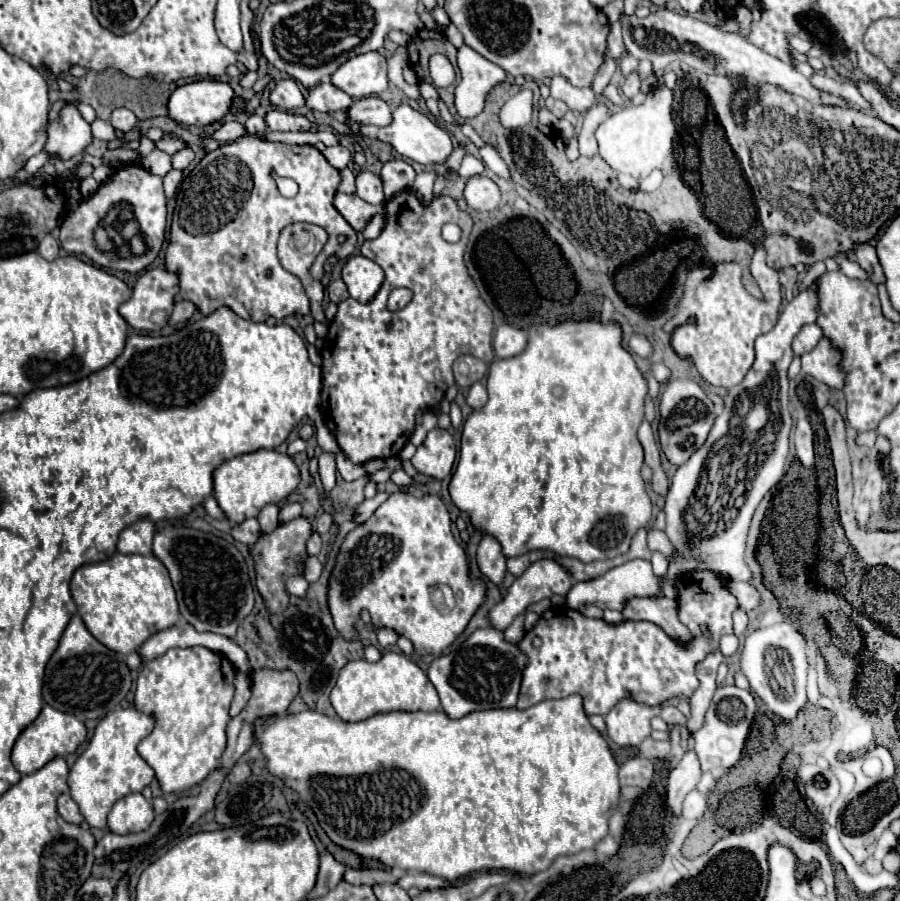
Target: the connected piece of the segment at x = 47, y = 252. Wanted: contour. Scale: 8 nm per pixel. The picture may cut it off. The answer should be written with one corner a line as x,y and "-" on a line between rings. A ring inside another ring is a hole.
46,235
46,237
40,241
40,245
38,245
38,253
40,253
44,259
54,261
54,259
58,257
58,253
60,253
60,245
58,245
58,241
56,241
52,235

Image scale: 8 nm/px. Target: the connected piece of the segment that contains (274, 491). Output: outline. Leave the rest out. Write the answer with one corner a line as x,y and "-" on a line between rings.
260,449
254,453
238,455
224,461
214,469
214,497
224,517
232,523
242,523
248,517
258,517
260,509
286,499
300,483
300,471
292,457
276,453
272,449

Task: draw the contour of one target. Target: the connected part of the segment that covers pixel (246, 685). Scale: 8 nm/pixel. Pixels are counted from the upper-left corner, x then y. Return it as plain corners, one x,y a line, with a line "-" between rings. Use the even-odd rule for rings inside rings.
236,669
236,679
234,679
234,701
232,701
232,707
230,707
230,715
234,717
236,713
240,713
240,709
248,703
248,697
252,695
250,691
250,681
248,677
242,677
242,673

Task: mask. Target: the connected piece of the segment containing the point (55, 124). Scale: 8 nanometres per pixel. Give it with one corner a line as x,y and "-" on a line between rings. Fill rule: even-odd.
68,103
56,121
52,121
46,129
46,143
44,143
44,153
48,159
70,159
86,147
92,145
92,133
90,133
90,123
82,119
82,115
76,109
76,103

